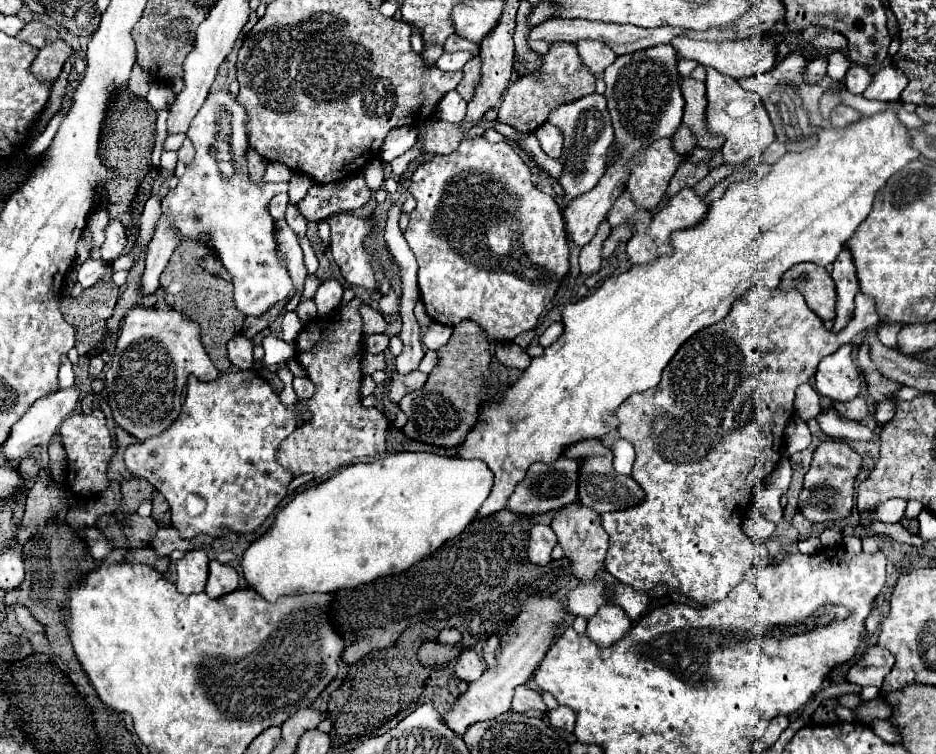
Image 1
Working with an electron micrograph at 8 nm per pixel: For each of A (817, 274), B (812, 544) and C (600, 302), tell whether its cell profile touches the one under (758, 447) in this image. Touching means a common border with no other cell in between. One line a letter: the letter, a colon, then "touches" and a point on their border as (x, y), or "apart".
A: touches (804, 301)
B: apart
C: touches (682, 344)

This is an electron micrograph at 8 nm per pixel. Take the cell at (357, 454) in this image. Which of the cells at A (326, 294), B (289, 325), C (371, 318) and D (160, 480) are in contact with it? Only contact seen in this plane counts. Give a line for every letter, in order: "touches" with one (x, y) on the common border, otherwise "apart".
A: touches (331, 315)
B: touches (299, 333)
C: touches (361, 318)
D: touches (278, 450)

